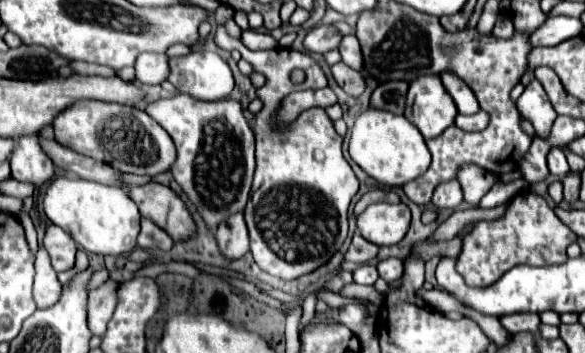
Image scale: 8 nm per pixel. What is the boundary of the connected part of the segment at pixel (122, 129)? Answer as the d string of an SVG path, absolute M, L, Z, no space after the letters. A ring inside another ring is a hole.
M77 102L59 114L53 122L55 140L83 156L107 162L127 174L157 176L169 172L175 164L175 144L171 136L155 126L155 120L137 108L105 102Z

